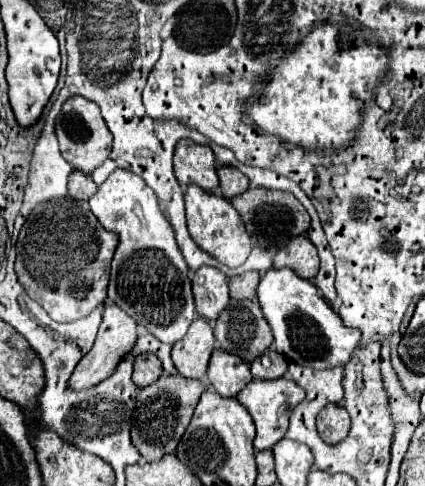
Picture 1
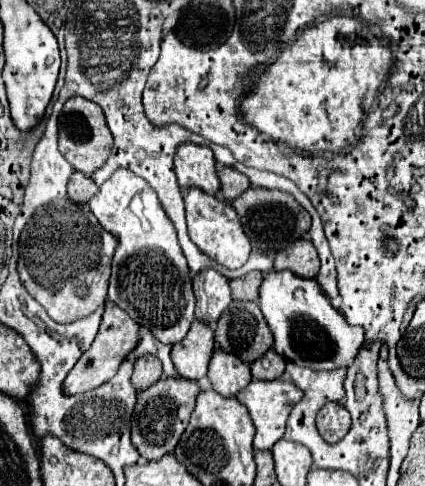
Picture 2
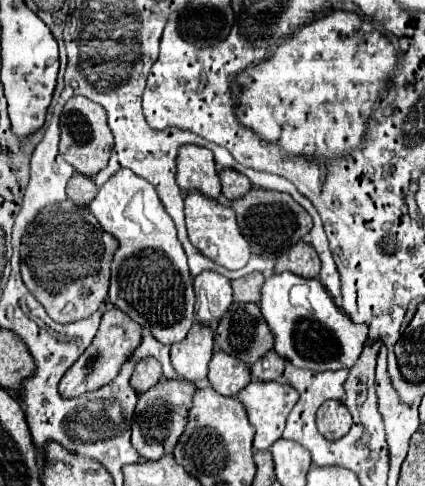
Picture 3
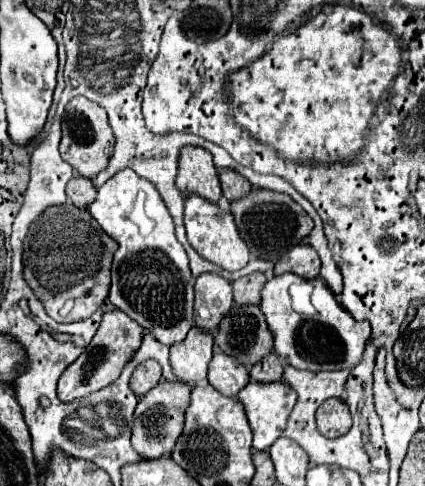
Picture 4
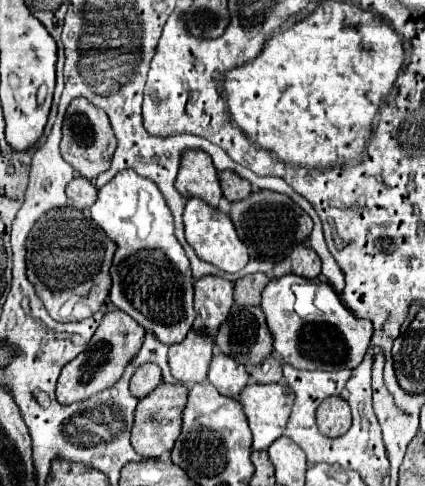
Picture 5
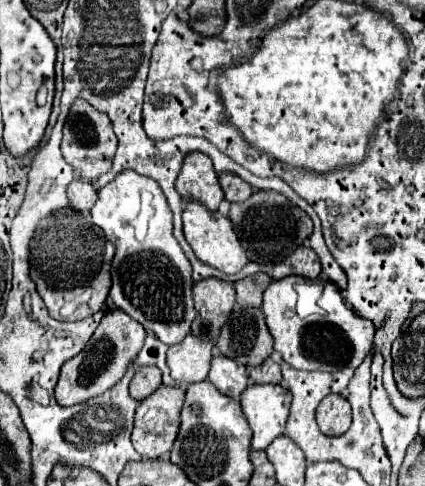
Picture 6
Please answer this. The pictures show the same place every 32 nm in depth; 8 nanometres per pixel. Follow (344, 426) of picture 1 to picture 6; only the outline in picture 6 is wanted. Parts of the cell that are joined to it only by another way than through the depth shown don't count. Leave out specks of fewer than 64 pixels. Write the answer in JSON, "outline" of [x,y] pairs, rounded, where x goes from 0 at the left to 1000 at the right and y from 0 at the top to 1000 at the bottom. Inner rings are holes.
{"outline":[[[800,811],[767,815],[744,844],[744,864],[767,897],[805,897],[828,868],[819,823]]]}

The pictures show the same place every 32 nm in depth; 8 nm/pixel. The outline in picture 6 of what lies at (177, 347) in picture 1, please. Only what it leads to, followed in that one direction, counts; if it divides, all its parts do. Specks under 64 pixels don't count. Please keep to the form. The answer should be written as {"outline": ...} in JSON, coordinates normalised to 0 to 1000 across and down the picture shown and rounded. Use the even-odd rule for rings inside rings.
{"outline":[[[442,687],[424,708],[405,708],[395,716],[395,757],[405,778],[428,794],[480,786],[494,761],[499,712],[494,700],[471,700],[456,687]]]}

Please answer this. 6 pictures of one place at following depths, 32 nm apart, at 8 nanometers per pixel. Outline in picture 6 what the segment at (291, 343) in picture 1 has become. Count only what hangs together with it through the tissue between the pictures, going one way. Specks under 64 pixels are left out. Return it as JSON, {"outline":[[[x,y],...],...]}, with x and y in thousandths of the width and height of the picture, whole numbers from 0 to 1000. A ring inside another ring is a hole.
{"outline":[[[673,568],[659,576],[640,576],[635,588],[621,597],[616,642],[626,650],[626,667],[645,695],[645,720],[664,728],[664,741],[678,745],[687,757],[701,761],[767,761],[791,765],[800,753],[842,757],[861,728],[875,716],[880,695],[880,667],[856,658],[828,642],[828,634],[809,621],[791,584],[762,576],[758,580],[758,613],[748,630],[762,638],[758,650],[725,650],[706,654],[696,646],[696,601],[692,576],[706,568]]]}

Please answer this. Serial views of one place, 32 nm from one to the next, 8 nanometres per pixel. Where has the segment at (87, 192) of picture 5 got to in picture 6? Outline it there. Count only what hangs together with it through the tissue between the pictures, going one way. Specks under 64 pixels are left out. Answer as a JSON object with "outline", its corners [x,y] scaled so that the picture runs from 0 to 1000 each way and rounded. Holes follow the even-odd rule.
{"outline":[[[179,366],[160,383],[160,412],[165,412],[169,428],[179,428],[184,436],[202,436],[231,412],[231,395],[207,370]]]}

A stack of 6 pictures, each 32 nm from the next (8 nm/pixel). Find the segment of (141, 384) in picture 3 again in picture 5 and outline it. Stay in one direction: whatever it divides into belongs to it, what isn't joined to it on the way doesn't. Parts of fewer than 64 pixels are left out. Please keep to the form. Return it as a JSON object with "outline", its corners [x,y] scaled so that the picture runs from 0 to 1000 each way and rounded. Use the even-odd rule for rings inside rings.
{"outline":[[[344,745],[334,749],[311,782],[306,782],[306,807],[320,815],[320,819],[334,819],[339,811],[358,807],[358,798],[367,798],[367,790],[381,786],[381,761],[372,749],[358,749],[358,745]]]}

